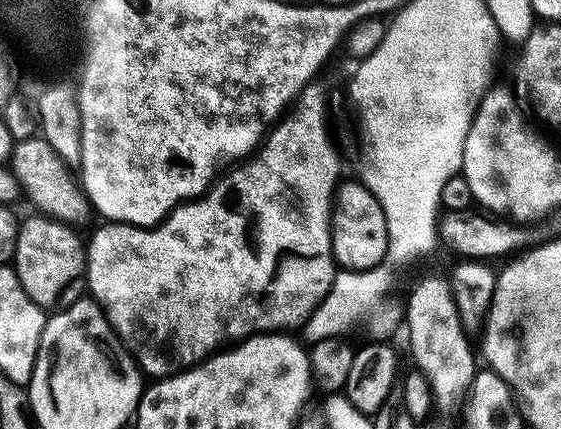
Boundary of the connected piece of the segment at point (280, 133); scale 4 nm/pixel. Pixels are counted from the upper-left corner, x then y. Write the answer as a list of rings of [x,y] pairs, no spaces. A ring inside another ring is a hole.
[[[311,82],[304,86],[304,90],[289,111],[285,113],[284,118],[279,119],[267,131],[260,147],[249,159],[231,167],[225,175],[215,179],[201,196],[178,205],[177,208],[170,211],[170,215],[162,223],[156,224],[152,228],[137,228],[134,224],[102,222],[102,225],[91,234],[90,240],[88,236],[85,278],[89,295],[106,313],[108,322],[114,327],[114,333],[118,335],[127,352],[134,357],[139,368],[147,377],[175,376],[180,371],[201,364],[215,350],[221,349],[231,342],[241,342],[247,336],[294,330],[290,328],[301,329],[305,325],[306,319],[314,313],[316,306],[333,286],[336,279],[336,261],[332,235],[332,213],[336,203],[336,193],[340,187],[340,181],[343,179],[343,177],[341,178],[342,156],[338,153],[333,138],[330,137],[330,124],[326,121],[326,88],[318,83]]]

